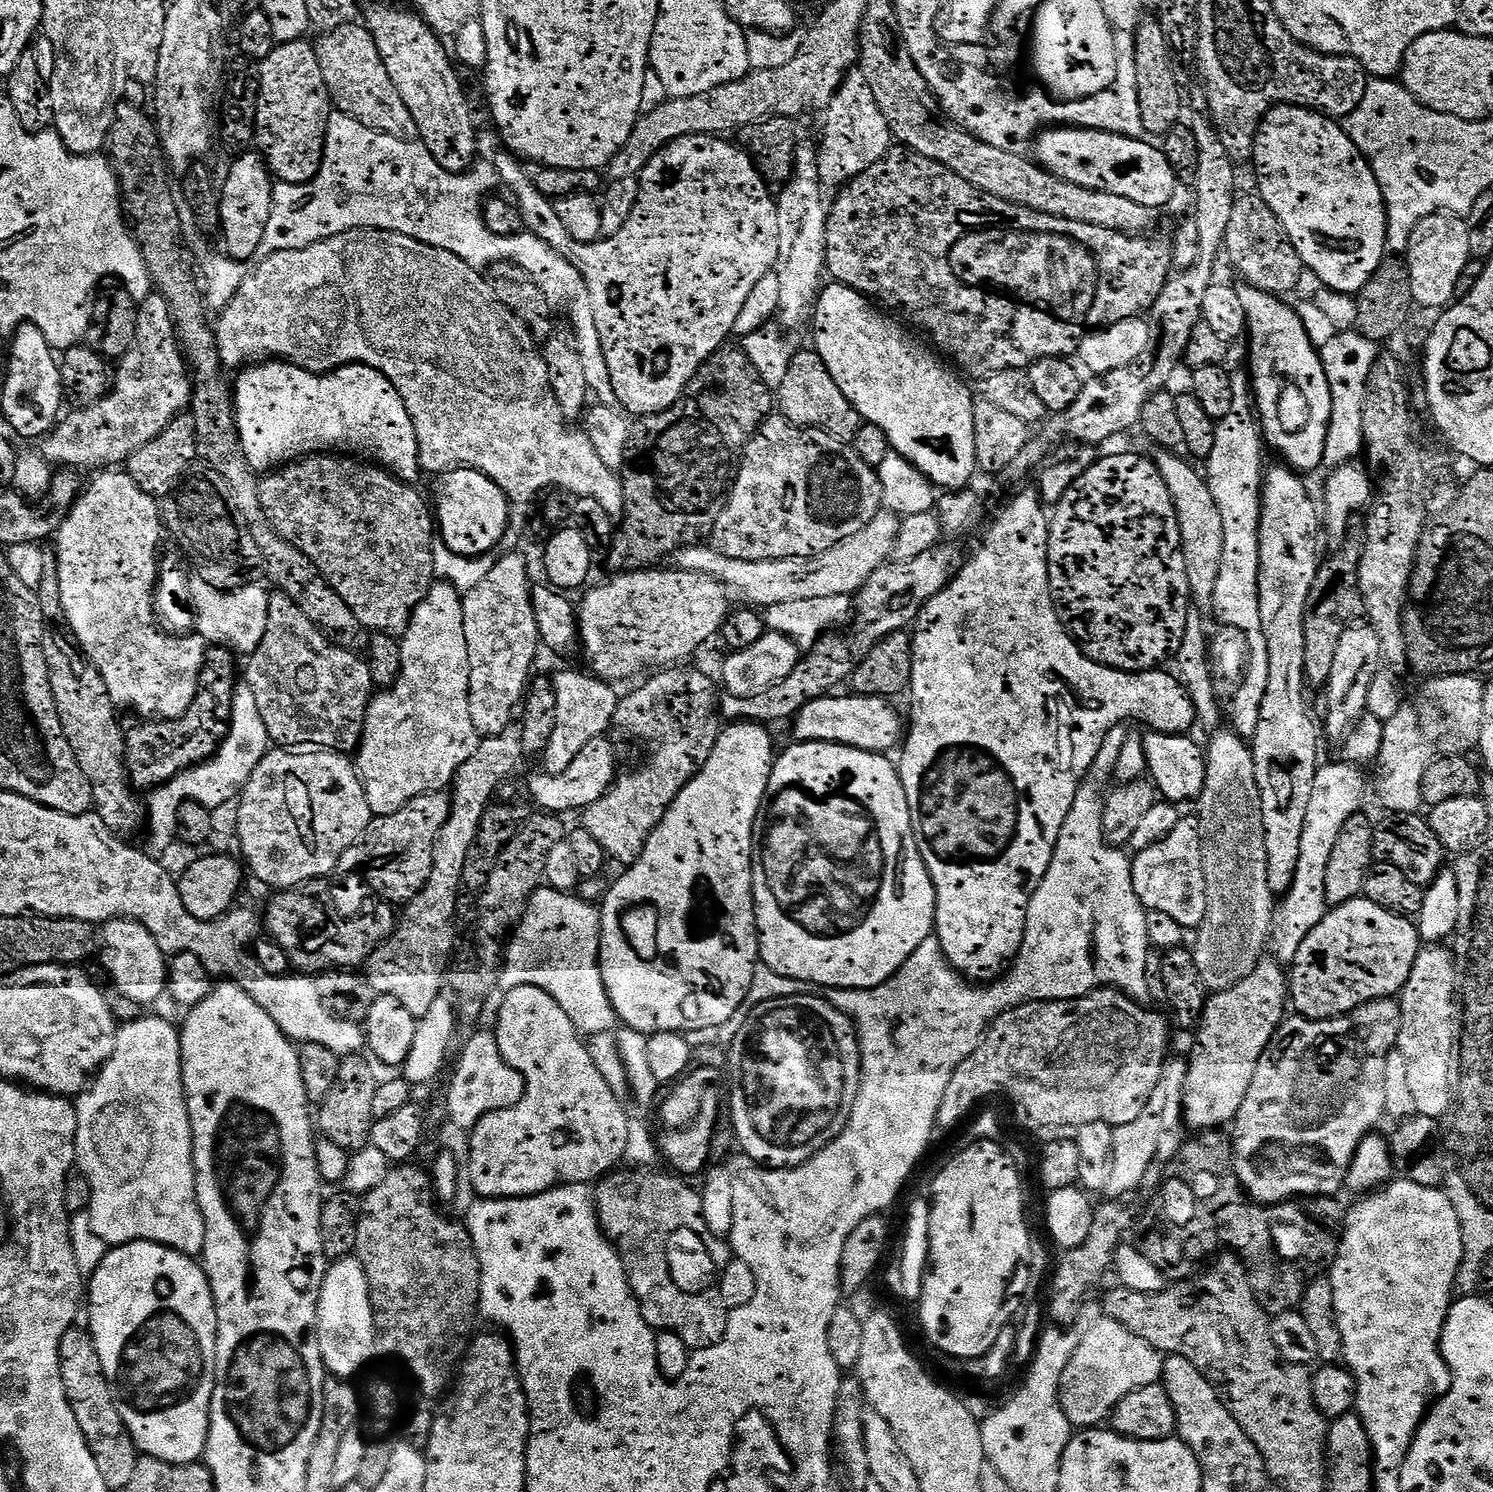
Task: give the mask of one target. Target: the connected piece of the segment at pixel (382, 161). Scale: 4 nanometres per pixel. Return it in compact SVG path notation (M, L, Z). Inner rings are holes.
M353 116L335 117L328 132L330 155L319 173L308 184L277 183L273 190L273 206L265 228L263 247L269 253L298 250L314 242L348 232L352 228L377 228L404 232L410 238L438 246L442 250L456 248L452 228L480 228L480 217L486 214L480 199L501 183L495 163L480 164L473 172L447 172L439 164L437 153L427 143L399 140L384 132L376 132L360 124Z

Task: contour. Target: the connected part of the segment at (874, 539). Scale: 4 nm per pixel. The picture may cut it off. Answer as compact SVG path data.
M881 510L877 516L863 525L861 532L853 531L846 539L838 541L830 550L810 558L784 558L746 562L730 558L719 547L693 546L681 548L679 567L685 572L697 572L713 576L731 589L741 588L756 604L769 606L776 603L805 601L808 598L827 598L846 595L855 597L864 583L880 567L889 563L888 556L900 539L901 517L892 510Z

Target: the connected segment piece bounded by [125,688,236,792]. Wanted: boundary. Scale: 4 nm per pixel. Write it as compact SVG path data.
M228 688L219 700L211 692L199 689L194 702L179 718L142 720L125 733L125 764L133 787L140 792L167 785L178 773L195 767L216 755L231 732L235 689Z

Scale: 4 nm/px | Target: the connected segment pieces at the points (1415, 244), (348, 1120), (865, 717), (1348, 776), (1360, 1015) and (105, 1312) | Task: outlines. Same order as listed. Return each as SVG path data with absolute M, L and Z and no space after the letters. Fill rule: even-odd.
M1438 212L1411 229L1412 245L1408 248L1406 267L1411 276L1415 303L1420 308L1424 307L1424 310L1444 310L1457 299L1460 279L1472 260L1472 248L1474 252L1474 230L1472 234L1471 226L1464 220L1467 219L1460 214Z
M363 1051L341 1059L338 1078L327 1096L323 1097L320 1116L318 1112L319 1129L321 1126L322 1132L338 1146L355 1150L369 1143L374 1123L374 1094L378 1094L378 1086L382 1082L379 1070L377 1061Z
M829 694L810 700L805 704L801 712L796 713L794 717L794 725L796 724L795 739L800 742L815 742L817 744L848 744L851 748L862 748L868 752L879 752L888 754L896 743L901 743L902 737L906 732L906 720L904 728L904 720L896 713L895 703L889 702L882 696L857 696L855 694L847 694L848 696L836 696L840 694Z
M1352 762L1343 763L1321 765L1311 784L1312 790L1308 799L1307 822L1305 824L1305 827L1309 829L1308 837L1300 848L1300 864L1296 868L1296 877L1300 879L1300 884L1293 880L1291 887L1296 889L1296 892L1289 888L1286 893L1292 897L1292 900L1289 900L1286 895L1282 900L1288 906L1288 910L1285 912L1288 915L1288 928L1282 924L1278 928L1281 956L1279 959L1284 962L1295 958L1296 951L1301 950L1305 943L1300 936L1307 940L1308 935L1316 929L1317 924L1326 915L1324 904L1326 905L1328 866L1334 842L1334 836L1331 836L1331 833L1334 831L1337 833L1354 818L1352 816L1365 804L1370 792L1370 782L1365 772L1359 769L1361 767Z
M1389 998L1386 1000L1376 1000L1372 1004L1363 1004L1361 1008L1356 1008L1353 1012L1349 1012L1347 1016L1334 1016L1331 1018L1319 1018L1320 1020L1308 1020L1305 1024L1300 1024L1296 1028L1296 1033L1289 1038L1284 1044L1284 1057L1280 1060L1280 1065L1276 1068L1276 1073L1272 1076L1272 1085L1268 1088L1268 1096L1264 1092L1252 1091L1249 1093L1248 1099L1244 1101L1243 1107L1240 1108L1240 1114L1238 1119L1235 1121L1234 1130L1242 1130L1244 1132L1244 1140L1250 1142L1250 1146L1246 1144L1246 1152L1252 1156L1254 1150L1258 1150L1262 1146L1262 1138L1264 1134L1268 1136L1268 1148L1272 1146L1274 1140L1278 1142L1286 1142L1286 1146L1290 1146L1290 1132L1298 1132L1298 1130L1308 1130L1308 1134L1314 1134L1312 1140L1320 1142L1326 1150L1330 1150L1332 1158L1336 1162L1346 1162L1346 1158L1353 1158L1356 1156L1358 1146L1370 1133L1373 1131L1372 1128L1380 1119L1384 1116L1384 1107L1388 1104L1388 1092L1384 1089L1384 1075L1388 1072L1388 1051L1396 1044L1396 1039L1401 1039L1402 1036L1402 1008L1395 999ZM1260 1104L1265 1104L1266 1107L1280 1108L1280 1112L1263 1112L1260 1109Z
M131 1240L108 1250L99 1263L95 1265L92 1280L86 1284L86 1304L92 1307L92 1328L90 1335L101 1359L103 1375L114 1385L123 1404L124 1425L132 1437L135 1447L145 1456L153 1456L162 1462L171 1464L194 1464L205 1455L208 1446L208 1426L212 1422L212 1397L216 1394L218 1379L218 1353L216 1350L216 1327L218 1318L214 1315L212 1305L212 1288L208 1284L208 1274L193 1257L156 1244L153 1240Z

